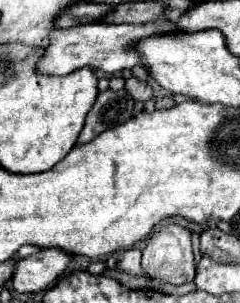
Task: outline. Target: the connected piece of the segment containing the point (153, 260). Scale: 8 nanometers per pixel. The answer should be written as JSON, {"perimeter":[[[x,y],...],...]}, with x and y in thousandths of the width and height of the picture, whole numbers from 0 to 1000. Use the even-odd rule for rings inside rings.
{"perimeter":[[[750,743],[667,749],[600,815],[600,894],[675,934],[767,941],[808,924],[817,868],[800,776]]]}

